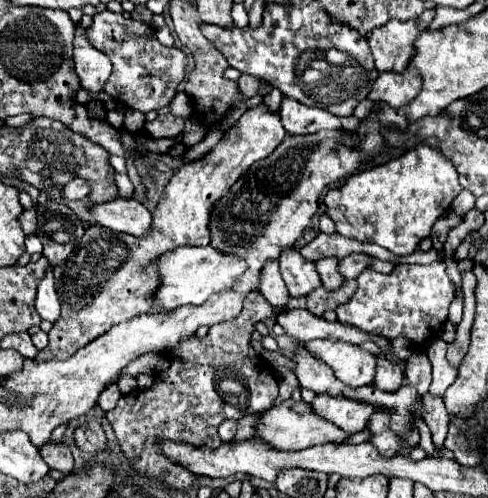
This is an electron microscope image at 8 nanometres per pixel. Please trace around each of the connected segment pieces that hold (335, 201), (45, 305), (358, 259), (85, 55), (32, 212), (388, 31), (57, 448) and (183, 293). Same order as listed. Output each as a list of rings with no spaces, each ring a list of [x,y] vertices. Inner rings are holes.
[[[418,142],[414,148],[386,164],[352,174],[340,188],[328,190],[324,204],[338,234],[374,242],[396,256],[408,256],[418,248],[422,238],[430,236],[434,222],[450,210],[452,200],[460,192],[458,172],[450,158],[438,148]]]
[[[52,270],[46,272],[42,284],[38,286],[38,296],[36,296],[36,310],[42,316],[42,320],[56,322],[60,318],[60,302],[58,294],[54,288],[54,276]]]
[[[350,254],[340,260],[340,274],[344,278],[358,278],[364,268],[368,268],[368,256],[366,254]]]
[[[76,24],[74,32],[74,66],[80,78],[82,88],[90,92],[102,92],[104,80],[112,72],[110,58],[104,52],[98,52],[86,38],[86,28]]]
[[[36,208],[24,210],[24,212],[20,214],[20,224],[22,224],[26,236],[34,234],[34,232],[36,232]]]
[[[424,10],[422,16],[414,18],[414,20],[406,20],[406,22],[388,20],[384,26],[378,26],[368,34],[368,44],[370,44],[370,50],[372,50],[378,72],[390,72],[390,70],[404,72],[406,70],[408,62],[412,60],[412,56],[416,52],[414,50],[414,40],[418,38],[420,32],[424,32],[424,28],[428,28],[434,14],[436,14],[436,10]]]
[[[44,444],[38,448],[38,452],[50,468],[60,470],[64,474],[70,474],[74,470],[74,458],[66,444]]]
[[[180,246],[172,252],[166,252],[158,260],[160,270],[160,288],[156,294],[156,308],[174,310],[184,304],[202,304],[210,294],[230,288],[246,270],[246,262],[236,254],[224,254],[212,246]]]

